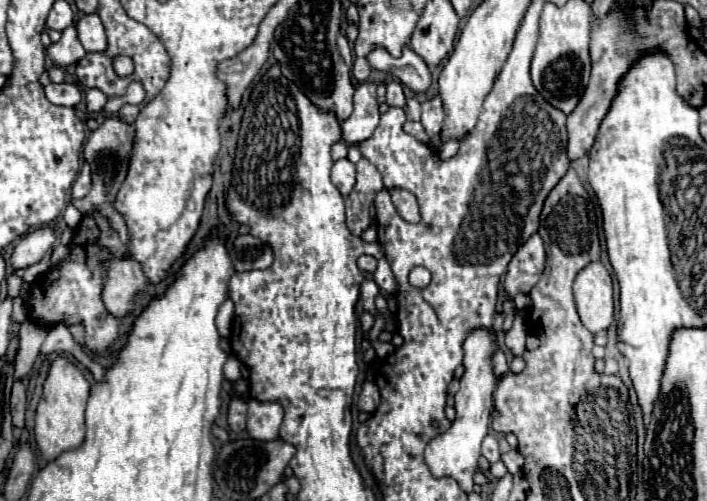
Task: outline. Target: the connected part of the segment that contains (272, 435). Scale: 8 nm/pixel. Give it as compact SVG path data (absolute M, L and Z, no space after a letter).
M249 402L247 430L255 440L275 440L283 420L283 406L279 402Z

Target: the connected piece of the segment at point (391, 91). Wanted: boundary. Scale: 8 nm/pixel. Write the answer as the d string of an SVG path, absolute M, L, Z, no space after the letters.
M389 82L387 84L387 104L389 106L405 106L405 96L403 96L401 82Z

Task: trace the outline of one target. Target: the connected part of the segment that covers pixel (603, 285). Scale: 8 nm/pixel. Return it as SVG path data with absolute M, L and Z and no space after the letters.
M601 262L587 264L577 274L573 292L577 296L579 318L589 332L597 334L613 324L613 284L611 274Z

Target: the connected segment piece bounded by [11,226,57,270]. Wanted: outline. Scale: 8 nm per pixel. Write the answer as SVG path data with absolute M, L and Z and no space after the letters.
M43 226L43 228L29 232L15 246L13 256L11 256L11 266L17 270L17 268L27 268L39 262L53 248L55 242L57 242L57 236L51 226Z

